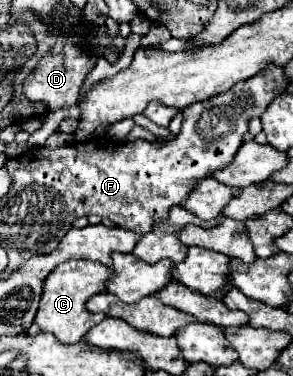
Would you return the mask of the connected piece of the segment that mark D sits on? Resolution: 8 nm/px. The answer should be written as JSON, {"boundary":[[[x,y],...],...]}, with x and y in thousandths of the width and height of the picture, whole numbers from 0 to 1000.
{"boundary":[[[259,96],[239,101],[198,101],[184,128],[130,165],[130,176],[96,197],[96,207],[75,223],[82,255],[102,271],[150,271],[171,298],[198,287],[232,287],[266,271],[266,245],[280,234],[280,218],[294,197],[321,181],[328,160],[280,138],[273,106]]]}

